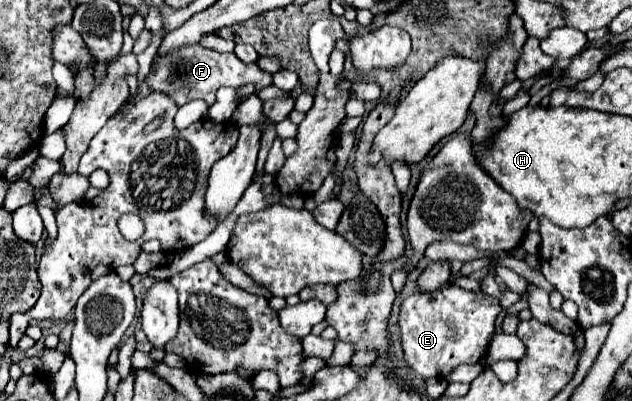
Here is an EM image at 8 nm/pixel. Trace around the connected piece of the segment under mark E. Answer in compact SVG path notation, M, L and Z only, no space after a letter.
M446 284L434 292L408 296L402 302L398 318L406 364L422 378L446 378L460 364L482 362L488 342L496 332L496 318L500 310L502 306L498 298L484 292L470 292L456 284Z

